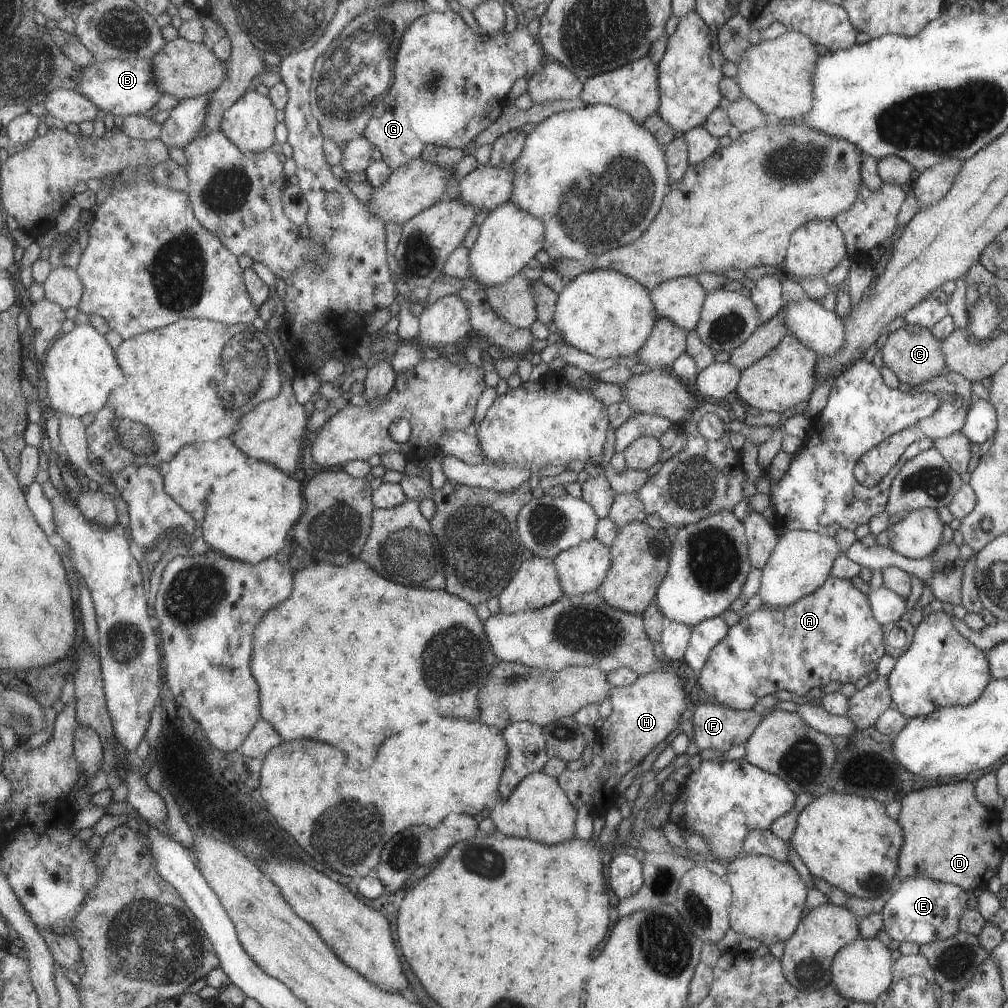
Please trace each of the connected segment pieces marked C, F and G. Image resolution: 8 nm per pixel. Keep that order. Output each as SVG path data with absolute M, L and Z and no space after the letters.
M905 324L888 334L885 344L881 347L883 365L887 366L899 382L907 383L914 388L935 376L941 376L945 370L945 361L941 354L940 340L933 336L929 329L917 324Z
M701 704L691 716L692 737L699 751L709 748L725 753L734 744L743 744L760 724L758 708L737 711L723 705Z
M451 9L429 12L409 24L397 50L392 84L381 101L373 108L372 119L361 135L375 146L389 169L408 164L420 157L427 144L463 149L499 116L505 94L517 78L531 76L541 60L541 42L527 31L527 23L506 32L475 33Z

